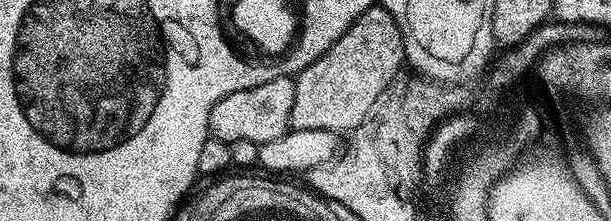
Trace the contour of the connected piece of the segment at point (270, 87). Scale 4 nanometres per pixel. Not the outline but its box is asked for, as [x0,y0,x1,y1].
[209,76,295,146]

